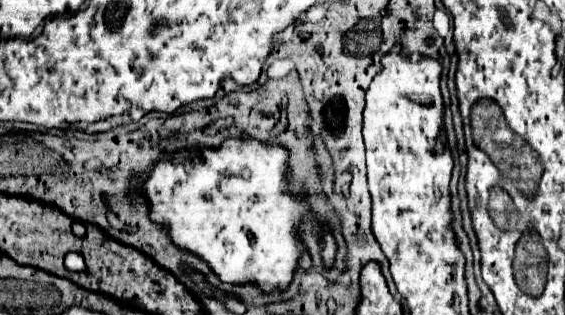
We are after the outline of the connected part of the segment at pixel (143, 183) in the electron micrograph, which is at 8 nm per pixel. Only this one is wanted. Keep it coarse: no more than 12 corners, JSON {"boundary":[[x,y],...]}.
{"boundary":[[247,135],[129,189],[233,285],[287,291],[311,221],[289,151]]}

